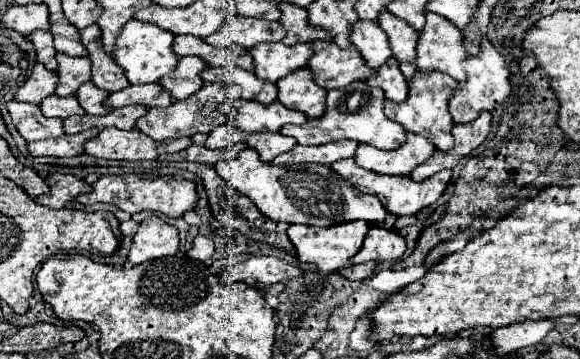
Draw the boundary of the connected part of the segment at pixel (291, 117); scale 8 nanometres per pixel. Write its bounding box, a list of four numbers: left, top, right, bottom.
[223,99,307,131]

